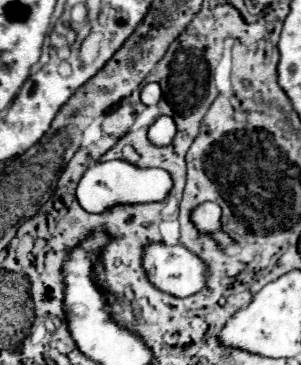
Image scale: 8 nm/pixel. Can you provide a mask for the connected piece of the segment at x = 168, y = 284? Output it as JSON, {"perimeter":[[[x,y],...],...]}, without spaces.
{"perimeter":[[[158,244],[150,246],[148,254],[144,254],[144,270],[158,290],[186,298],[204,286],[206,264],[182,244]]]}

